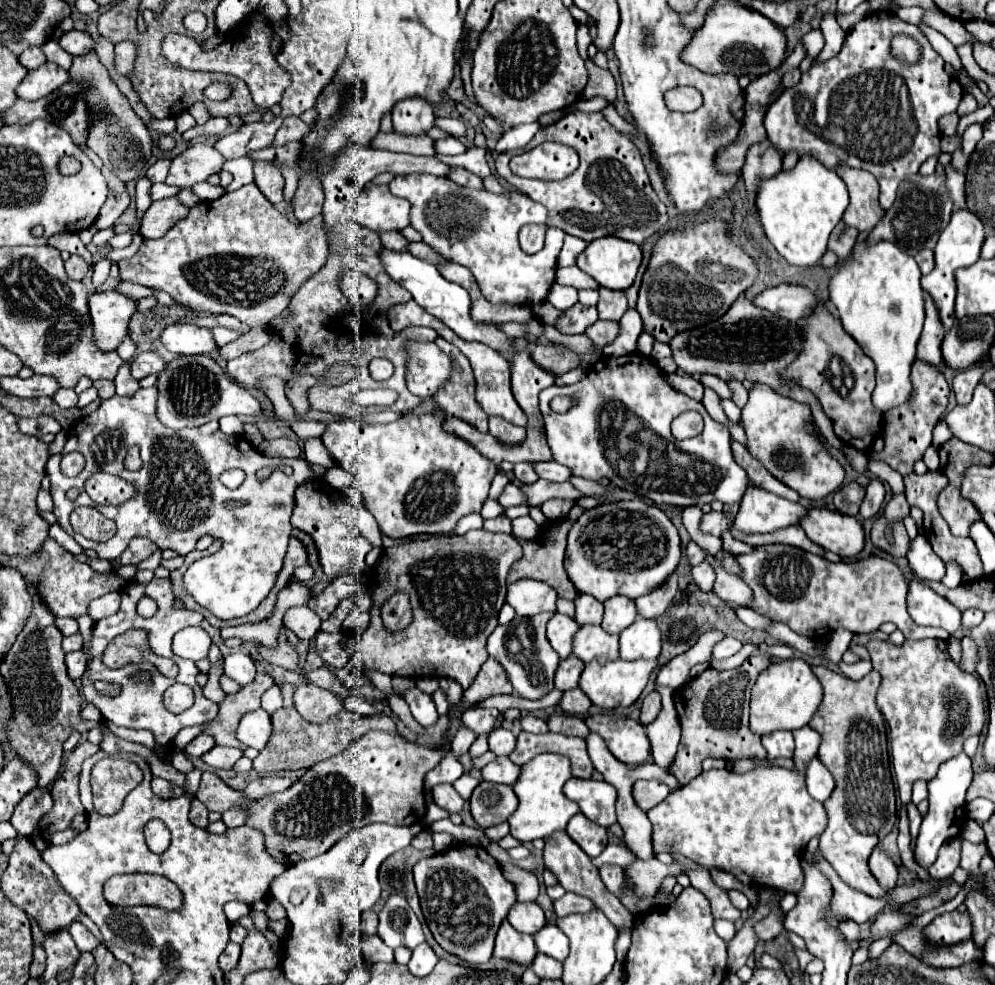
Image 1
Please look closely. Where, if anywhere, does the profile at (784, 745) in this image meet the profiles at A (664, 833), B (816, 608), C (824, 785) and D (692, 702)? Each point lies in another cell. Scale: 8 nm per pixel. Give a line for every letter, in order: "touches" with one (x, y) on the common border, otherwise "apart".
A: touches (794, 744)
B: apart
C: apart
D: touches (763, 746)

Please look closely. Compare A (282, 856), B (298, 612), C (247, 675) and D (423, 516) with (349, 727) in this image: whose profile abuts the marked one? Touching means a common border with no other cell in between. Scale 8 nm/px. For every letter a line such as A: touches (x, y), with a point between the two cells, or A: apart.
A: touches (349, 745)
B: apart
C: apart
D: apart

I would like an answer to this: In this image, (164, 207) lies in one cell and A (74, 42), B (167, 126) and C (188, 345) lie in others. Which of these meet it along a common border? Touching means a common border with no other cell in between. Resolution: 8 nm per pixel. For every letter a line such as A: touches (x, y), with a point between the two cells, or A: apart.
A: apart
B: apart
C: apart

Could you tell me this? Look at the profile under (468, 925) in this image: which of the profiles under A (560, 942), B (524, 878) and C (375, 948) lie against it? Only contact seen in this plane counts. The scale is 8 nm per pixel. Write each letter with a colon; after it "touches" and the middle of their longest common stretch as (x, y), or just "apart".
A: apart
B: touches (509, 882)
C: apart

